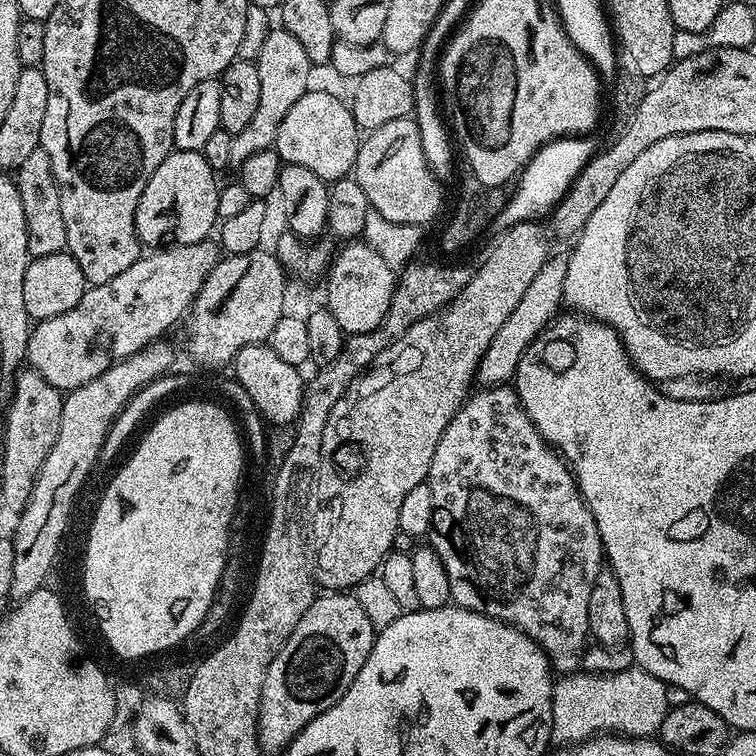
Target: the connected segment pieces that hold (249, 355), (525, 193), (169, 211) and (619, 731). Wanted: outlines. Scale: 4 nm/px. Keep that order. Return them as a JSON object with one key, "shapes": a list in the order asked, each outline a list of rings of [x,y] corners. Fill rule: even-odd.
{"shapes":[[[[267,343],[242,346],[234,361],[236,368],[235,383],[241,384],[250,394],[250,402],[254,402],[257,412],[269,425],[295,425],[300,418],[304,405],[305,377],[300,377],[301,369],[278,358],[278,354]]],[[[588,136],[561,137],[541,147],[521,172],[516,184],[518,188],[513,196],[511,193],[503,210],[493,220],[493,229],[501,232],[524,221],[536,222],[547,217],[596,154],[598,145],[590,139]]],[[[173,150],[150,174],[142,198],[138,198],[136,233],[144,246],[171,246],[173,244],[199,244],[213,235],[218,224],[217,173],[206,162],[203,151]]],[[[633,666],[621,672],[586,672],[577,670],[564,674],[552,685],[552,738],[557,745],[575,746],[601,734],[615,734],[633,738],[652,738],[659,733],[669,710],[666,702],[668,685],[657,676]]]]}

